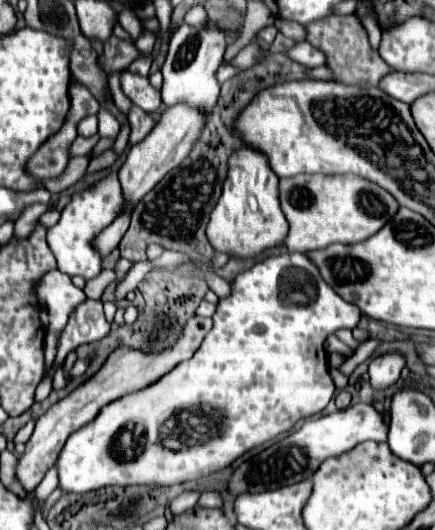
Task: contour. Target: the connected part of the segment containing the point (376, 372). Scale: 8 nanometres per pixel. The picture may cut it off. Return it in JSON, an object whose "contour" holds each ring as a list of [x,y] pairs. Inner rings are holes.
{"contour":[[[399,351],[383,353],[369,363],[369,381],[375,389],[389,387],[399,379],[403,367],[405,367],[405,357]]]}

